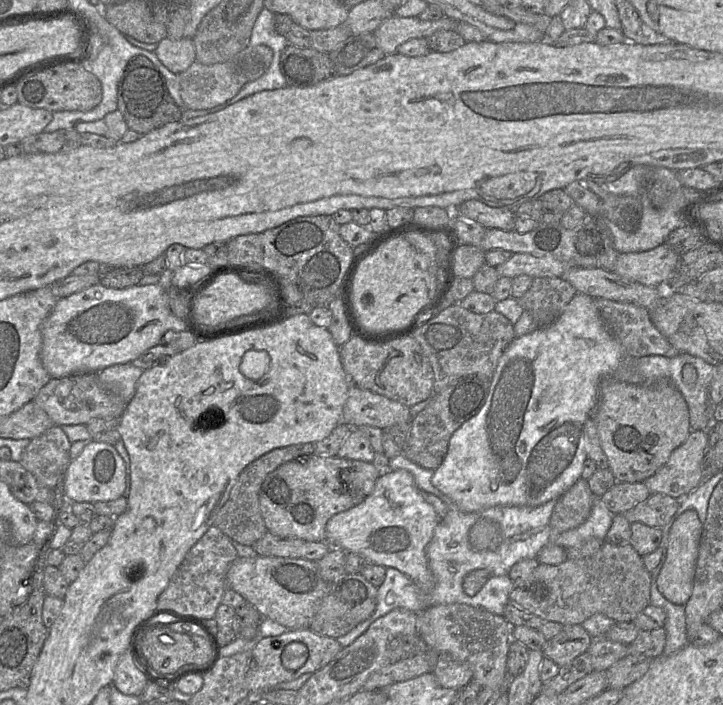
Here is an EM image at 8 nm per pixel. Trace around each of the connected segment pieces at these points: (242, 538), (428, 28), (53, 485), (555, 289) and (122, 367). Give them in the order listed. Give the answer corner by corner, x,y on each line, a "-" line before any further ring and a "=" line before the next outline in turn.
303,443
275,448
252,461
240,472
227,501
214,516
214,526
232,541
252,546
267,532
259,506
259,492
265,478
280,465
292,460
308,460
313,454
315,454
315,443
=
390,15
373,32
379,48
390,55
413,38
428,38
439,30
455,30
458,21
443,17
435,21
421,20
419,17
400,17
=
54,425
36,438
33,438
23,450
20,463
29,471
36,480
54,493
54,504
58,509
65,508
68,501
63,492
64,476
71,463
70,457
71,442
60,426
=
542,277
535,278
529,290
518,300
524,311
534,318
536,328
545,328
558,320
577,293
572,284
560,277
=
132,363
116,364
99,371
98,378
105,390
129,403
135,395
136,385
143,372
144,370

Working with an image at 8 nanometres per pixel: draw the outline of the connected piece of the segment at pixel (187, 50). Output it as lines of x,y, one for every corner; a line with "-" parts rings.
166,37
158,43
155,54
175,74
184,72
196,61
194,41
191,38

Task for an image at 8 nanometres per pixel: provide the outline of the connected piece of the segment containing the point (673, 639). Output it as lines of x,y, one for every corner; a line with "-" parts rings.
663,548
660,562
651,573
650,604
662,608
666,613
663,626
666,631
666,644
663,654
672,655
688,645
688,638
685,606
671,603
658,589
657,579
665,563
666,555
667,548

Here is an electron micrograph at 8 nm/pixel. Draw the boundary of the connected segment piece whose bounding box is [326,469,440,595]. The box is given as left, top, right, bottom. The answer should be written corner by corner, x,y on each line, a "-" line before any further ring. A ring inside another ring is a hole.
404,469
391,470
378,477
373,491
361,503
333,515
327,521
326,541
332,547
363,556
370,564
398,569
408,576
421,592
429,595
434,588
435,581
426,550
439,521
440,518
434,508
423,498
413,475

